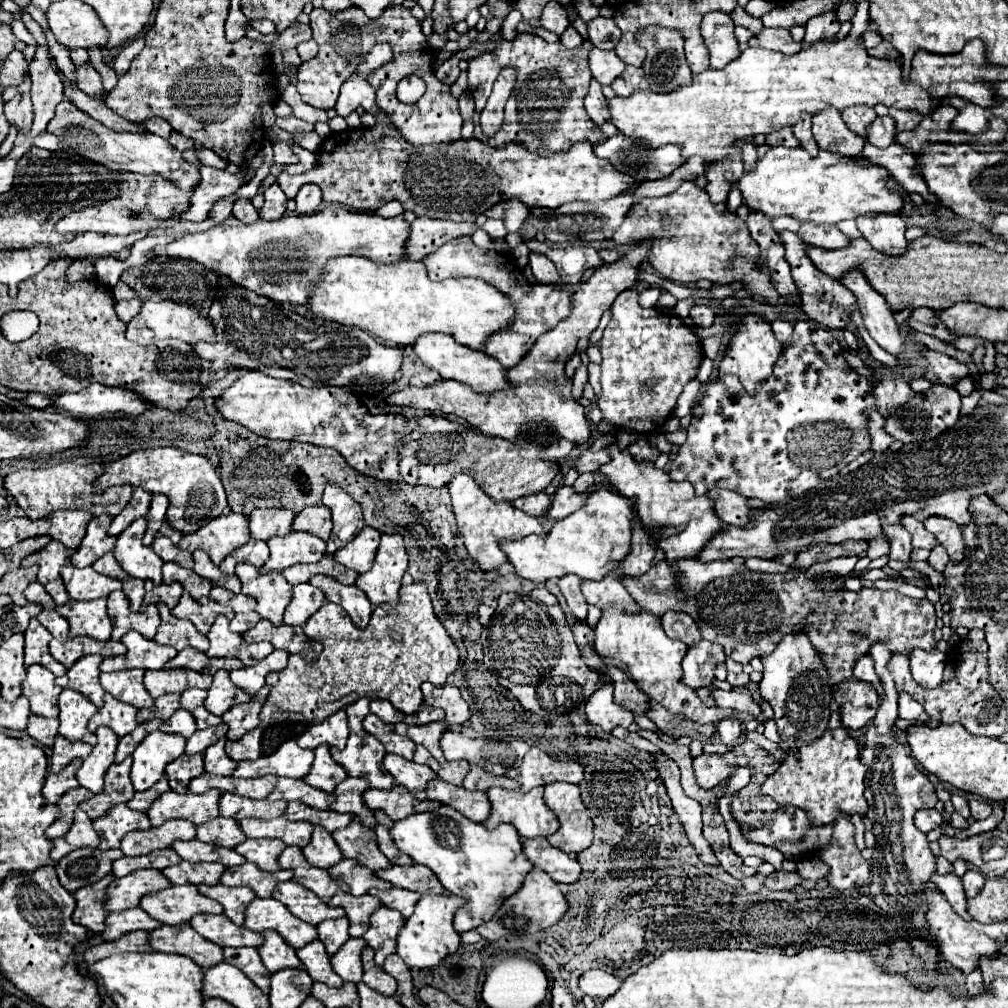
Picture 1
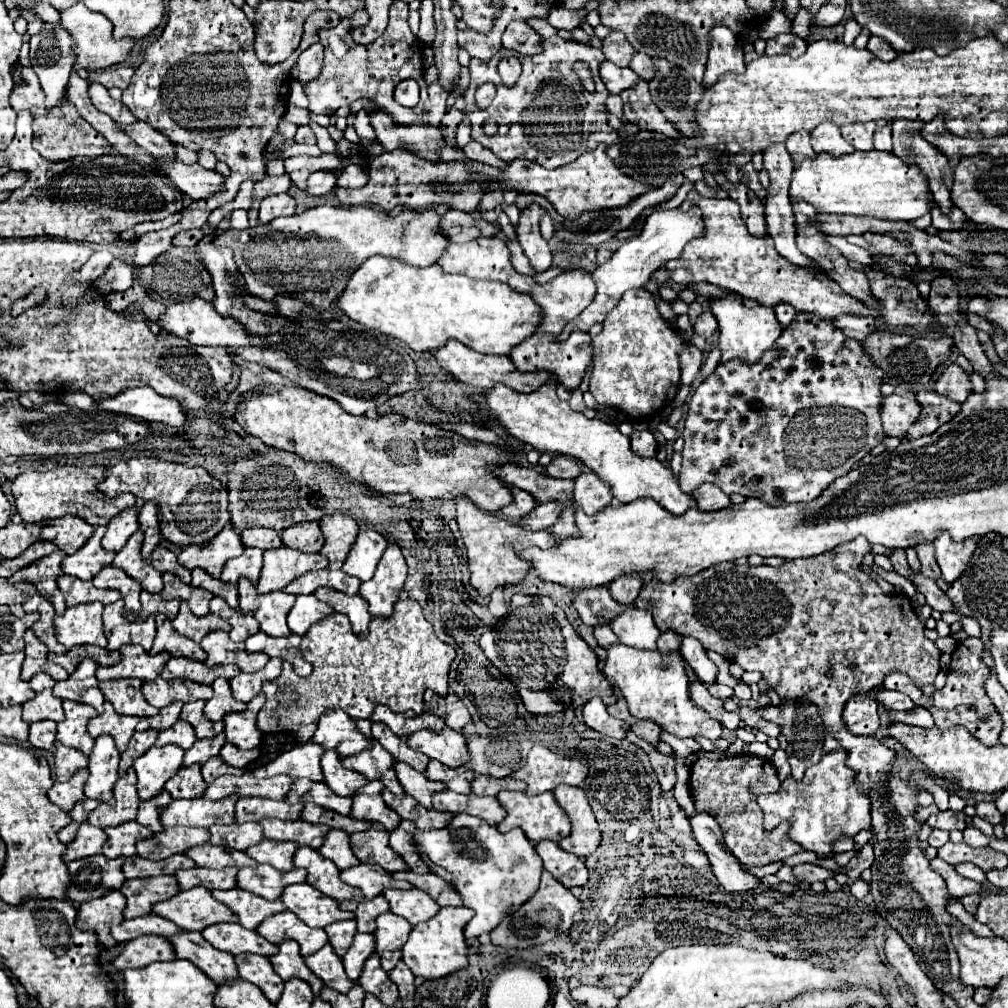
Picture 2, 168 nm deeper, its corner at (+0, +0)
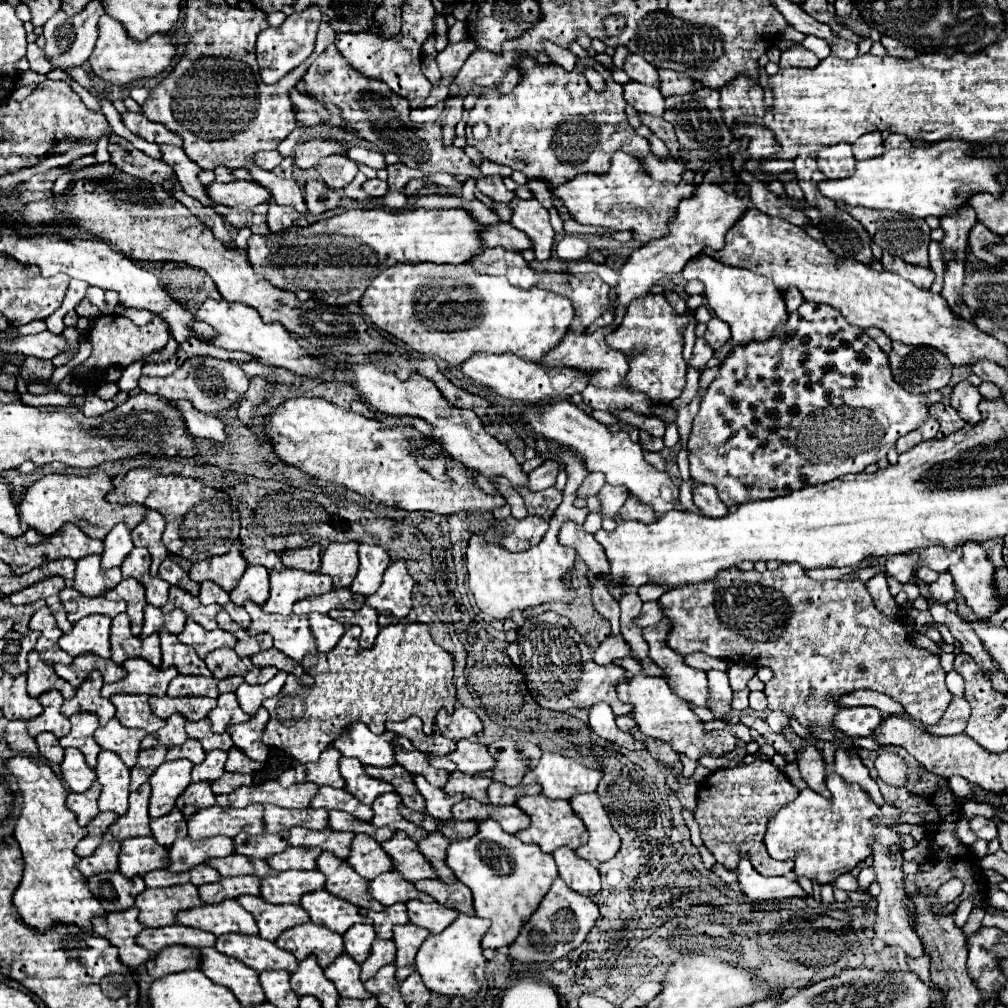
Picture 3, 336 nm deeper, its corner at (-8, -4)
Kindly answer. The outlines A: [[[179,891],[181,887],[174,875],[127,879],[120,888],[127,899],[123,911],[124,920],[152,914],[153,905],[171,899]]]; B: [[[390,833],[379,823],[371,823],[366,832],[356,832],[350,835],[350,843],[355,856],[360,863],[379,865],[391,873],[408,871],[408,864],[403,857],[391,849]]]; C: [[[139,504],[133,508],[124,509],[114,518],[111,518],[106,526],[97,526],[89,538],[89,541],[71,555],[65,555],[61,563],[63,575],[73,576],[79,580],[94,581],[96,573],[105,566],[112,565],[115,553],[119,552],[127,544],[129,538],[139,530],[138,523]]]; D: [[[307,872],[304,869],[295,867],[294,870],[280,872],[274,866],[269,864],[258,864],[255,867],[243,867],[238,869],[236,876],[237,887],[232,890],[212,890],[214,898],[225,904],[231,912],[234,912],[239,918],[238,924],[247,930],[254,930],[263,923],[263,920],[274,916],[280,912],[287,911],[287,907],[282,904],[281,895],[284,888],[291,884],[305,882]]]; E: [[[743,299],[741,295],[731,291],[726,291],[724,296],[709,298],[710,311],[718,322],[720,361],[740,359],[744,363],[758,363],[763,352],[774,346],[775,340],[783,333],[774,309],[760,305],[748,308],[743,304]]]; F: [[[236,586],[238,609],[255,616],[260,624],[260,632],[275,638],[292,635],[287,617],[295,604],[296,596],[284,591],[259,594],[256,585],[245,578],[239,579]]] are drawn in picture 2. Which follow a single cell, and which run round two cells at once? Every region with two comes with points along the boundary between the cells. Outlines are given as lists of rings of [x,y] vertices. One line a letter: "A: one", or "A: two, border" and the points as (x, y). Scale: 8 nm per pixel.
A: one
B: one
C: two, border (106, 527), (100, 545), (106, 550), (115, 552)
D: two, border (237, 887), (256, 893), (266, 899), (280, 899)
E: one
F: one

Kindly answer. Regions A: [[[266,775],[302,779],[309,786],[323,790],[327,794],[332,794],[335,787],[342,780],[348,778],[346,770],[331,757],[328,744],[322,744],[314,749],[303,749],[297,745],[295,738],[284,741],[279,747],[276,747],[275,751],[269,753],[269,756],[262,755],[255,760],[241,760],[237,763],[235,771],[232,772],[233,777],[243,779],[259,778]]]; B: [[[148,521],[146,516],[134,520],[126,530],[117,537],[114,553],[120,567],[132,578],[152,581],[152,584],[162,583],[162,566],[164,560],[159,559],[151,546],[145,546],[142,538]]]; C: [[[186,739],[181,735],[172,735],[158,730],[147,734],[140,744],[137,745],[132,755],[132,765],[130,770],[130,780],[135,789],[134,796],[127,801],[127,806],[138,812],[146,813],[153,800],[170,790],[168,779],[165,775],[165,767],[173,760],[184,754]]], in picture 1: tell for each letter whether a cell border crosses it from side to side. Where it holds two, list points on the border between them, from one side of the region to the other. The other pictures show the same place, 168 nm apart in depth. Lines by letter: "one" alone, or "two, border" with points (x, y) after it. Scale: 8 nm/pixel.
A: two, border (313, 749), (313, 759), (309, 771), (301, 778)
B: one
C: two, border (164, 775), (148, 788), (135, 791)

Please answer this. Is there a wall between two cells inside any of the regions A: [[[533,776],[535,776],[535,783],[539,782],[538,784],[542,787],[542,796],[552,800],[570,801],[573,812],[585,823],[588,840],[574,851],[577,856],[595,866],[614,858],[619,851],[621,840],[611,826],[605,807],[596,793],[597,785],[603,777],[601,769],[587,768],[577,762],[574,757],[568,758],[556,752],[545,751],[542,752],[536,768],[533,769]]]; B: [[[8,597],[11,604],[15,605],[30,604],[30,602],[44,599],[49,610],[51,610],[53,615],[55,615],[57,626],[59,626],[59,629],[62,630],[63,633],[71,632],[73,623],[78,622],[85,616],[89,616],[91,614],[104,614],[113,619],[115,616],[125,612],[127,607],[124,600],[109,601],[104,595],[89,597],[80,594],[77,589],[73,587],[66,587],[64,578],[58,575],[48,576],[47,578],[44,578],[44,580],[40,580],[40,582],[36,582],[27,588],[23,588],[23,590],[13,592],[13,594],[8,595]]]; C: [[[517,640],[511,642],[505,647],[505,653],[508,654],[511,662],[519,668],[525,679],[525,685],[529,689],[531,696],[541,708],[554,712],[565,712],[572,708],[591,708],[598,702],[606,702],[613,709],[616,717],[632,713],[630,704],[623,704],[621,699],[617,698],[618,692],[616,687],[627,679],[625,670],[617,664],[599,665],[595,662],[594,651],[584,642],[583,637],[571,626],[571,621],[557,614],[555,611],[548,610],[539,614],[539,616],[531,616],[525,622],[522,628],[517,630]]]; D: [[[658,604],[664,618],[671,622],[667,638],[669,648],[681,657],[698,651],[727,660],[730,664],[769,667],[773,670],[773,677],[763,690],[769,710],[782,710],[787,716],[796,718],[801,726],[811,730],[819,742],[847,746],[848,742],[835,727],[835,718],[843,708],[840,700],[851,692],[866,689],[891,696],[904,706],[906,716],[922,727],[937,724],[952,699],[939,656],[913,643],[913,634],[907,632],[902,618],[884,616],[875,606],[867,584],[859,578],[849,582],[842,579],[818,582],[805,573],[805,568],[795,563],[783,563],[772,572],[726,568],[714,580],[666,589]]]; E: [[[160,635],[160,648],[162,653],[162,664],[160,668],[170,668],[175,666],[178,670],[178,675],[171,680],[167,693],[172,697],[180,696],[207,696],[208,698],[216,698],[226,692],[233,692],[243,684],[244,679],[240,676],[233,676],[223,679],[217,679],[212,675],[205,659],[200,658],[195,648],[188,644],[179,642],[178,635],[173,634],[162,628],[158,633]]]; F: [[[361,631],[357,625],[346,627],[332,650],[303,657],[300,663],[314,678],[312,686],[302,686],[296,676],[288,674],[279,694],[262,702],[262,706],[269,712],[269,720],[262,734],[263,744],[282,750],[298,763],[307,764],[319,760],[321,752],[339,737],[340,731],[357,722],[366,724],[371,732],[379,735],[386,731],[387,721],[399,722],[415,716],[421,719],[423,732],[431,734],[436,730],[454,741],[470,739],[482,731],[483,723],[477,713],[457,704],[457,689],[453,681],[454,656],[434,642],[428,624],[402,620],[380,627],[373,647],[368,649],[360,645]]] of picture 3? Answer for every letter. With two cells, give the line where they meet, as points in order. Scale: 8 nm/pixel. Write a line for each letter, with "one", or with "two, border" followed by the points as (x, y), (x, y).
A: two, border (595, 792), (576, 793), (570, 800)
B: two, border (65, 587), (60, 590), (59, 597), (66, 612), (66, 617), (72, 623)
C: one
D: one
E: two, border (178, 674), (195, 674), (212, 675)
F: two, border (457, 704), (451, 712), (444, 708), (440, 708), (436, 712), (434, 717), (435, 729)

